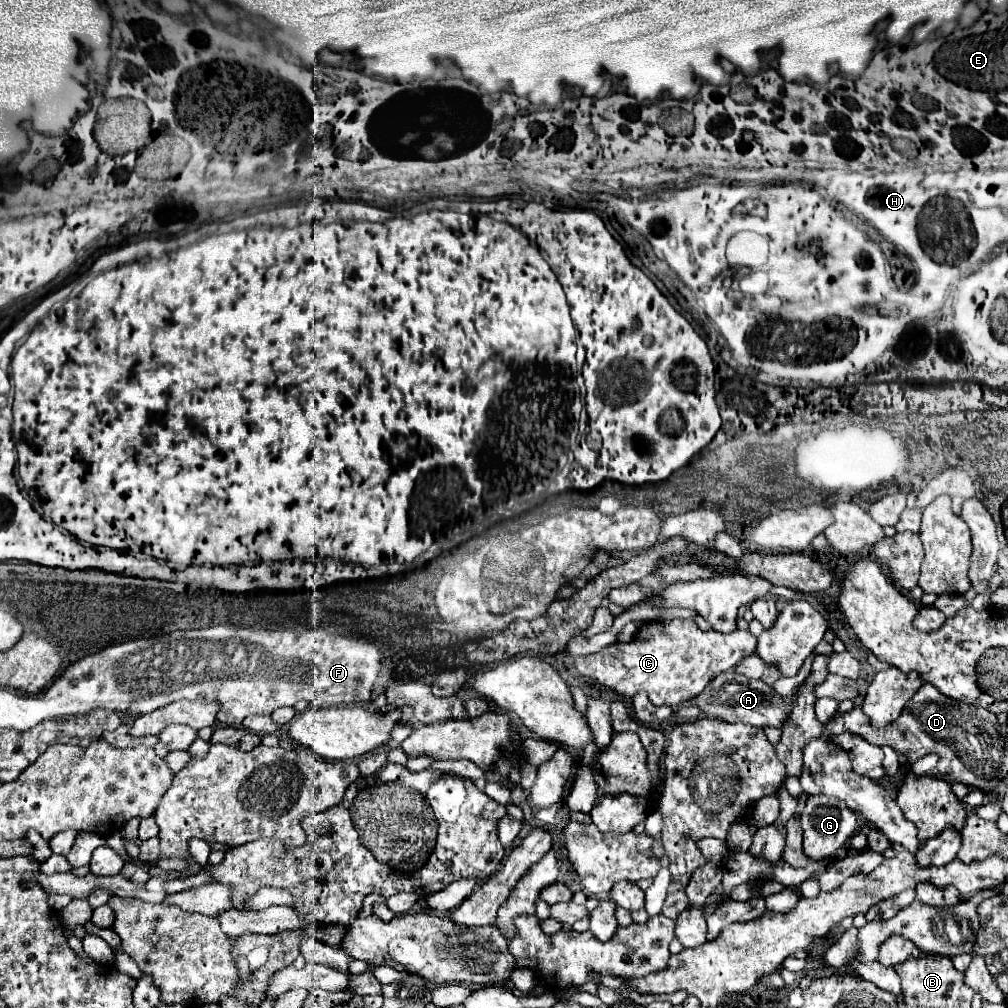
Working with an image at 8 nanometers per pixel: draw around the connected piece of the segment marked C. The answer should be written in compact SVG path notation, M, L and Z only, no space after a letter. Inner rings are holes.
M673 618L661 622L647 622L637 628L631 642L617 642L601 652L575 656L575 668L581 676L597 680L601 686L633 698L637 692L645 692L655 706L677 708L689 702L695 692L701 692L715 676L737 666L745 656L755 652L757 638L749 630L733 630L721 634L717 630L701 630L693 620Z

